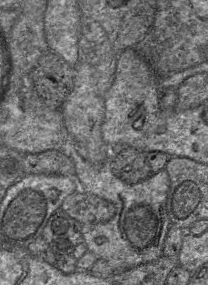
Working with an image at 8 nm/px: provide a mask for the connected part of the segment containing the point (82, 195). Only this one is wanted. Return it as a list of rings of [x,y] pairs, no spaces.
[[[83,190],[66,197],[60,209],[81,225],[106,222],[115,213],[113,204]]]

